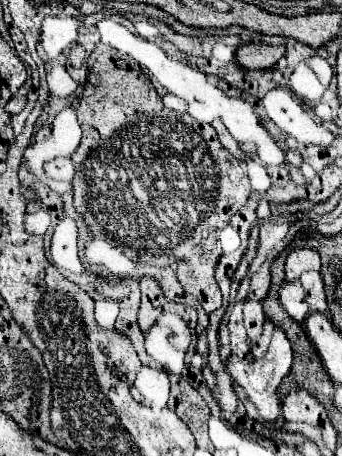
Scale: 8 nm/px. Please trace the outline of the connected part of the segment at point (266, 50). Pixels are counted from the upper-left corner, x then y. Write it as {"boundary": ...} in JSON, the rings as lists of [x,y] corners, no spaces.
{"boundary":[[[246,44],[236,50],[236,62],[246,70],[268,70],[284,56],[286,46]]]}

